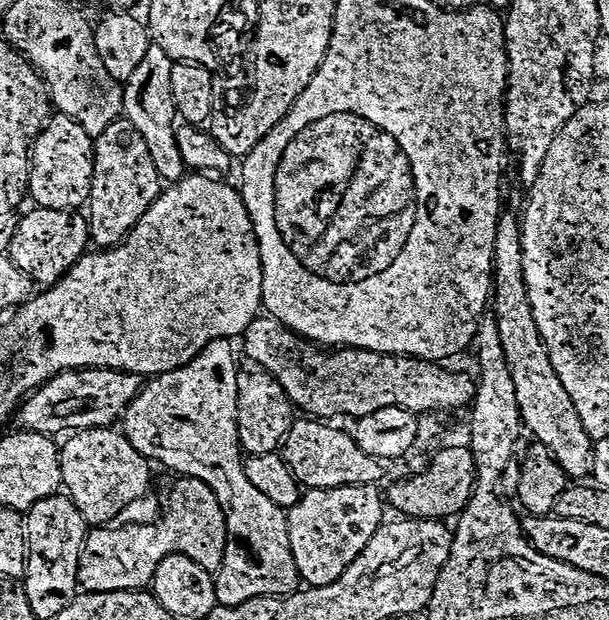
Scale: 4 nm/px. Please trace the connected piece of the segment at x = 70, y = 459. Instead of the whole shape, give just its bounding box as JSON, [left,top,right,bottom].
[60,426,151,527]

